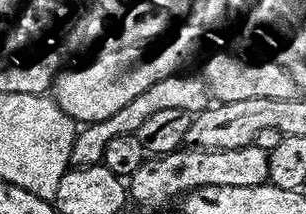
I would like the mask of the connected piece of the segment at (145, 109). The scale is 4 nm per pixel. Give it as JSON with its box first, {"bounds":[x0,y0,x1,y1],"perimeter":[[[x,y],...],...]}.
{"bounds":[70,72,211,167],"perimeter":[[[181,72],[168,75],[164,79],[152,83],[152,87],[148,87],[148,91],[140,91],[140,95],[136,95],[136,99],[132,99],[125,107],[120,107],[120,111],[116,111],[116,115],[108,115],[108,119],[103,121],[83,124],[74,135],[72,155],[70,156],[71,166],[88,167],[99,164],[104,155],[104,147],[108,147],[108,142],[111,139],[116,139],[116,135],[137,133],[139,127],[144,124],[144,119],[156,115],[156,111],[180,109],[180,111],[188,111],[193,115],[211,104],[210,88],[201,75],[182,76]]]}

